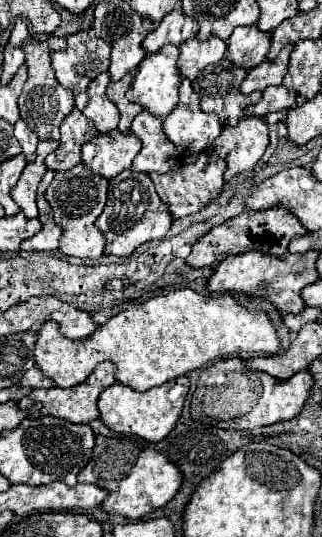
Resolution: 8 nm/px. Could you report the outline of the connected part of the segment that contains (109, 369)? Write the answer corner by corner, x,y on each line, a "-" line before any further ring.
103,361
87,377
85,383
79,383
79,385
69,387
69,389
59,389
59,387
35,389
19,401
19,407
23,407
23,411
29,411
29,415
35,415
35,417
37,415
53,415
53,417
61,417
61,419
71,421
71,423
89,423
89,421
99,417
99,411
97,411
99,393
113,383
115,383
115,365
111,361

